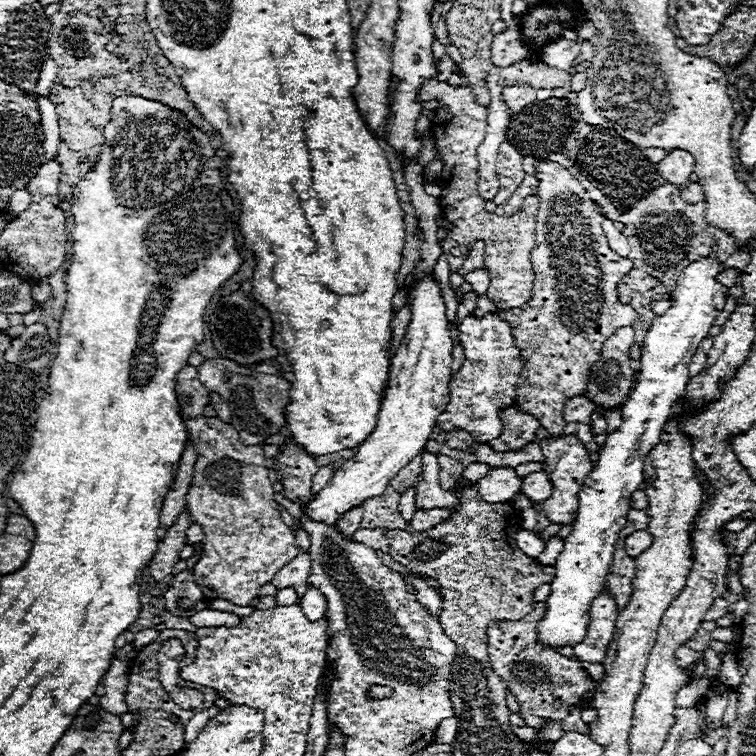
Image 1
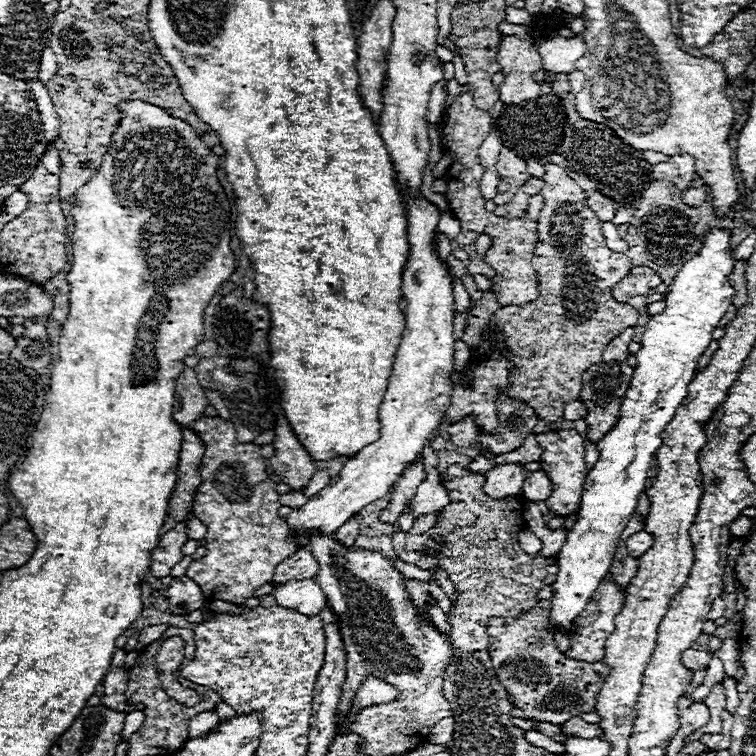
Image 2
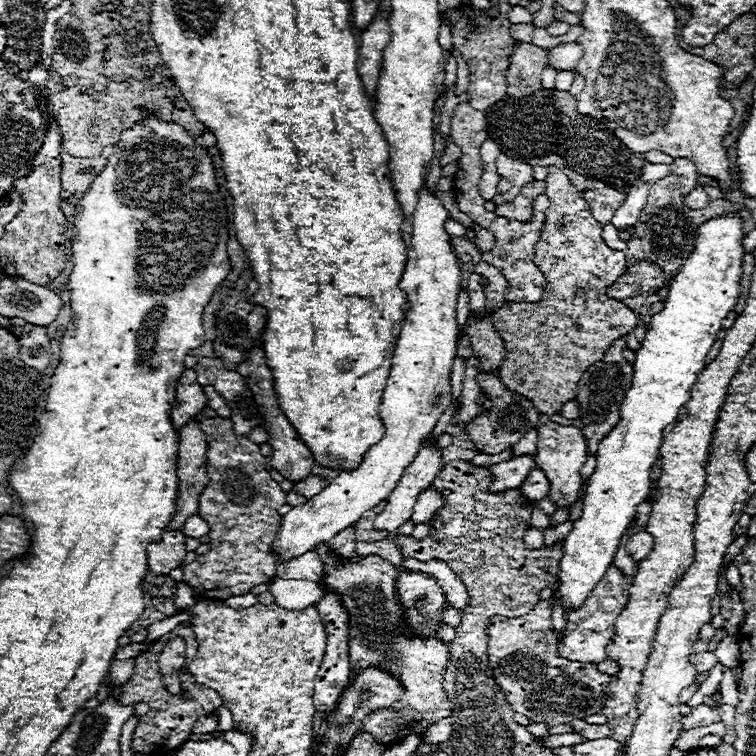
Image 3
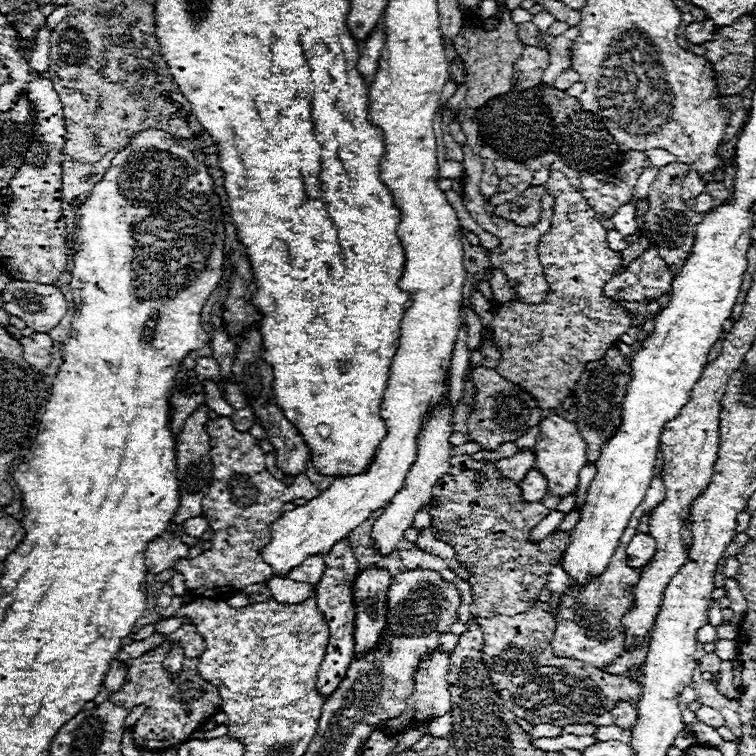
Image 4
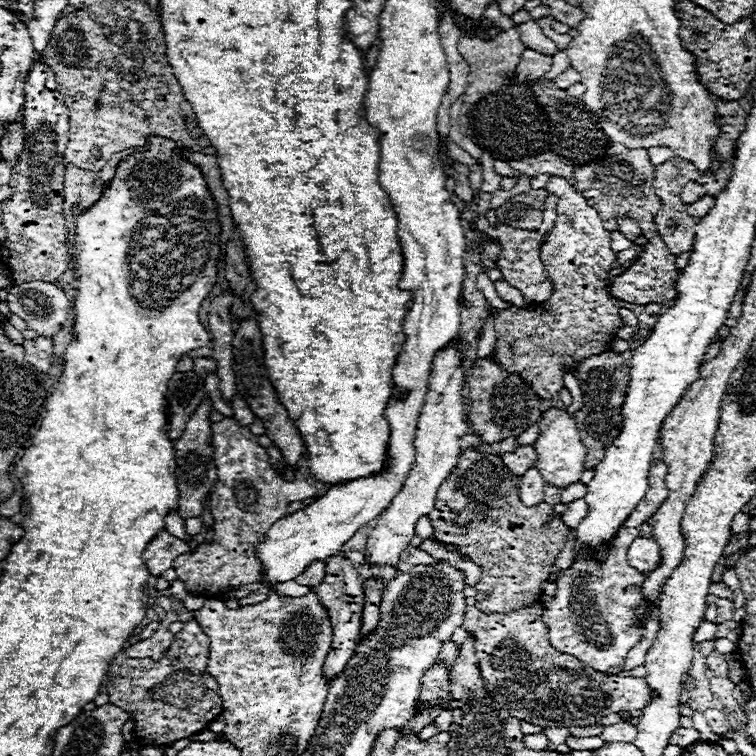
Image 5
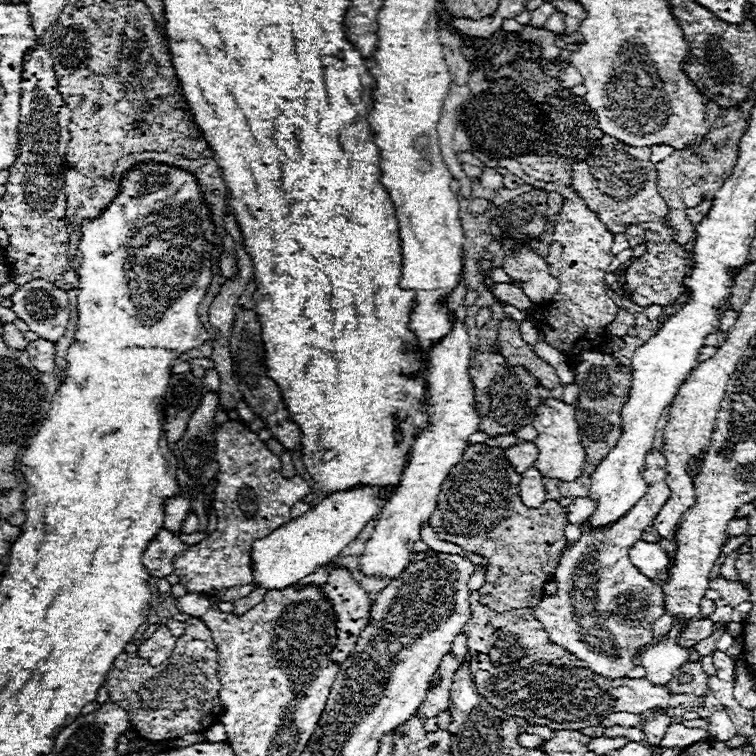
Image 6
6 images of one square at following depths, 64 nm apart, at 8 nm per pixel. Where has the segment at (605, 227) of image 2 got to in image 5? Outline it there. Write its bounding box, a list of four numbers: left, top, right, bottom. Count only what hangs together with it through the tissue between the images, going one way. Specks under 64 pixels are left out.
[610,230,632,252]

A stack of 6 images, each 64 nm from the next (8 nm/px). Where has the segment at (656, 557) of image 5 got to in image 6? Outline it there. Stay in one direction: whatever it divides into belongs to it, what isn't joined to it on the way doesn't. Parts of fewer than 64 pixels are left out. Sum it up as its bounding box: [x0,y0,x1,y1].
[630,540,670,582]

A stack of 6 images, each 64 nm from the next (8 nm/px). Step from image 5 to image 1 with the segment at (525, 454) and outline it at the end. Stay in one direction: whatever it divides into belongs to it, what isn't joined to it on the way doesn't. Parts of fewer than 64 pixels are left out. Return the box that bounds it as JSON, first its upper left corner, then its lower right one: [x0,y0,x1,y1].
[478,468,522,504]

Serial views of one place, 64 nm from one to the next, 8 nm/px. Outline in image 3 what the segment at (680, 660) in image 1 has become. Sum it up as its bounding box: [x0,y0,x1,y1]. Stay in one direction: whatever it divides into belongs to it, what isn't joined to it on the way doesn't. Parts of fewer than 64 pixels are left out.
[690,652,718,672]

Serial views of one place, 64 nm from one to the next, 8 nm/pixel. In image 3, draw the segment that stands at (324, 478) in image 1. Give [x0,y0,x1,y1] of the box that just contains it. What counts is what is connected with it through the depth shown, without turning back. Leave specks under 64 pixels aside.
[294,476,324,498]

